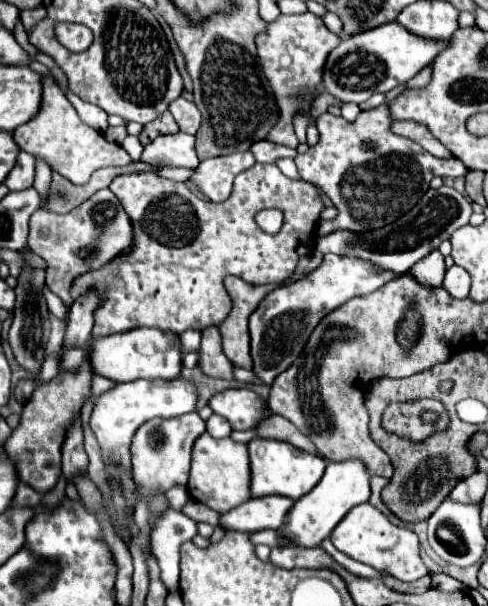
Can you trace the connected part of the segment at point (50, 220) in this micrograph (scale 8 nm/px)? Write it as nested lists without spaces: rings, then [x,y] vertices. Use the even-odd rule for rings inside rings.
[[[108,188],[98,190],[92,198],[68,214],[56,214],[40,208],[30,218],[30,250],[48,262],[46,286],[56,292],[68,308],[72,306],[70,288],[74,278],[102,268],[112,258],[126,252],[132,242],[134,232],[130,218],[124,212],[120,200]]]

